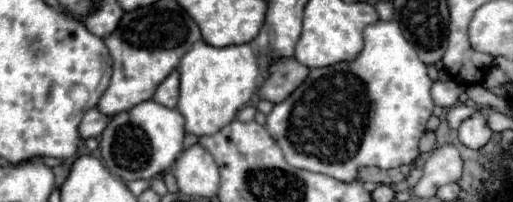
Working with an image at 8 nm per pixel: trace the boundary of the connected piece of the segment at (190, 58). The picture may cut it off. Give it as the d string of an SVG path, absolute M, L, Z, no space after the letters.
M200 40L180 60L178 70L180 70L178 112L184 116L186 132L196 136L216 134L222 126L230 124L236 118L238 110L250 102L260 78L258 62L250 44L216 48Z

